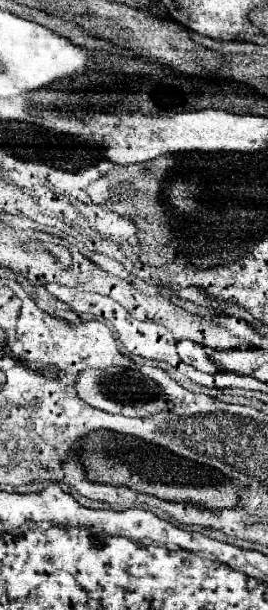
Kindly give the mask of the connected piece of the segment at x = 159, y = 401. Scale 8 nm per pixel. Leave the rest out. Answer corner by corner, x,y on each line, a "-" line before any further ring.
110,366
104,370
88,368
88,370
80,372
80,376
76,380
76,392
84,402
88,402
90,406
94,406
98,410
104,410
108,414
132,416
132,418
148,418
148,416
164,412
168,406
166,394
154,380
140,380
138,370
120,368
120,366

